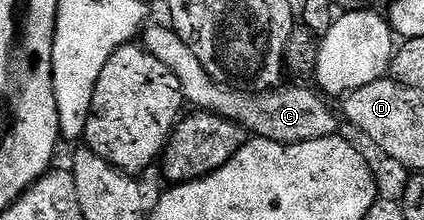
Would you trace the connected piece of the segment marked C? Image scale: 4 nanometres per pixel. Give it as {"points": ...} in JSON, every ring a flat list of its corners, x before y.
{"points":[[163,23,163,25,147,24,140,34,140,44,143,49,147,49,156,59,160,59,160,63,164,63,164,67,168,67,168,71,172,75,176,75,176,79,182,88,183,98,189,104,191,101,195,110,223,117,224,120,231,121,232,124,239,125,241,129,245,129,247,134,254,137,263,137,281,145,295,145,296,143,308,143,312,139,332,137,339,132,339,118,336,113,336,118,334,118,333,111,326,106,328,104,327,98,313,88,311,88,312,90,305,89,302,86,305,84,294,83,298,85,289,85,289,83,286,83,281,87,267,88,265,91,247,91,245,88,235,87,233,84,221,85,216,83,216,79,212,79,212,75,208,75,208,71,204,71,204,67,200,64,200,59,196,59,196,55,192,55,192,47,188,47,188,43,184,43,184,39,180,39,180,35,175,33,173,28,166,23]]}

